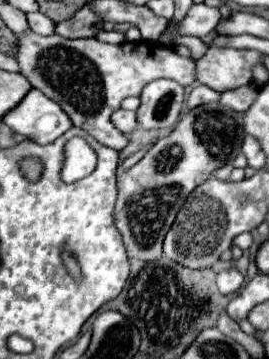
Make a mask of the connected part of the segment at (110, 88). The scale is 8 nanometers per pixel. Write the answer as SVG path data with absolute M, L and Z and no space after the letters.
M26 32L18 36L16 60L28 82L58 102L72 118L74 126L88 130L98 142L118 152L124 150L130 140L112 124L110 116L120 108L124 98L140 96L142 88L158 78L168 78L182 86L196 82L196 62L192 58L176 54L172 46L146 40L114 46L96 38L68 40L58 34L40 36Z

